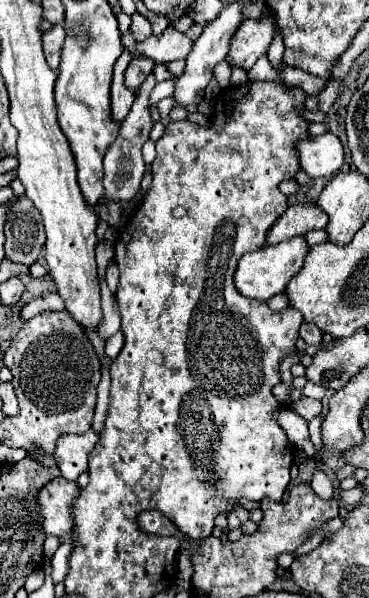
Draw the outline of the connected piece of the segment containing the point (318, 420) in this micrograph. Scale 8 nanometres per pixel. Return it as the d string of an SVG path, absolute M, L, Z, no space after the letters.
M318 414L318 416L314 416L314 418L310 420L310 440L312 440L314 450L316 450L316 454L314 454L314 456L318 456L318 444L320 444L320 424L322 424L322 420L324 420L324 416L322 416L322 414Z

